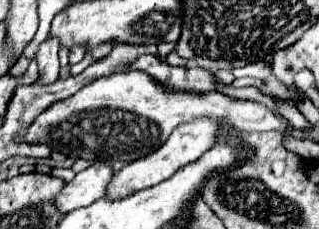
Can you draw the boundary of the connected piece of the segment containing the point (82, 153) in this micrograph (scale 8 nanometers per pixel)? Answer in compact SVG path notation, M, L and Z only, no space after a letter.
M115 71L101 77L75 95L49 105L35 117L25 135L17 135L17 143L43 143L71 159L85 161L123 161L131 163L143 155L155 151L155 145L165 143L175 127L189 123L197 117L216 118L223 127L239 131L291 131L291 137L303 139L303 131L289 127L287 121L275 115L271 109L255 103L231 99L219 91L209 95L165 95L157 83L153 83L141 71Z

